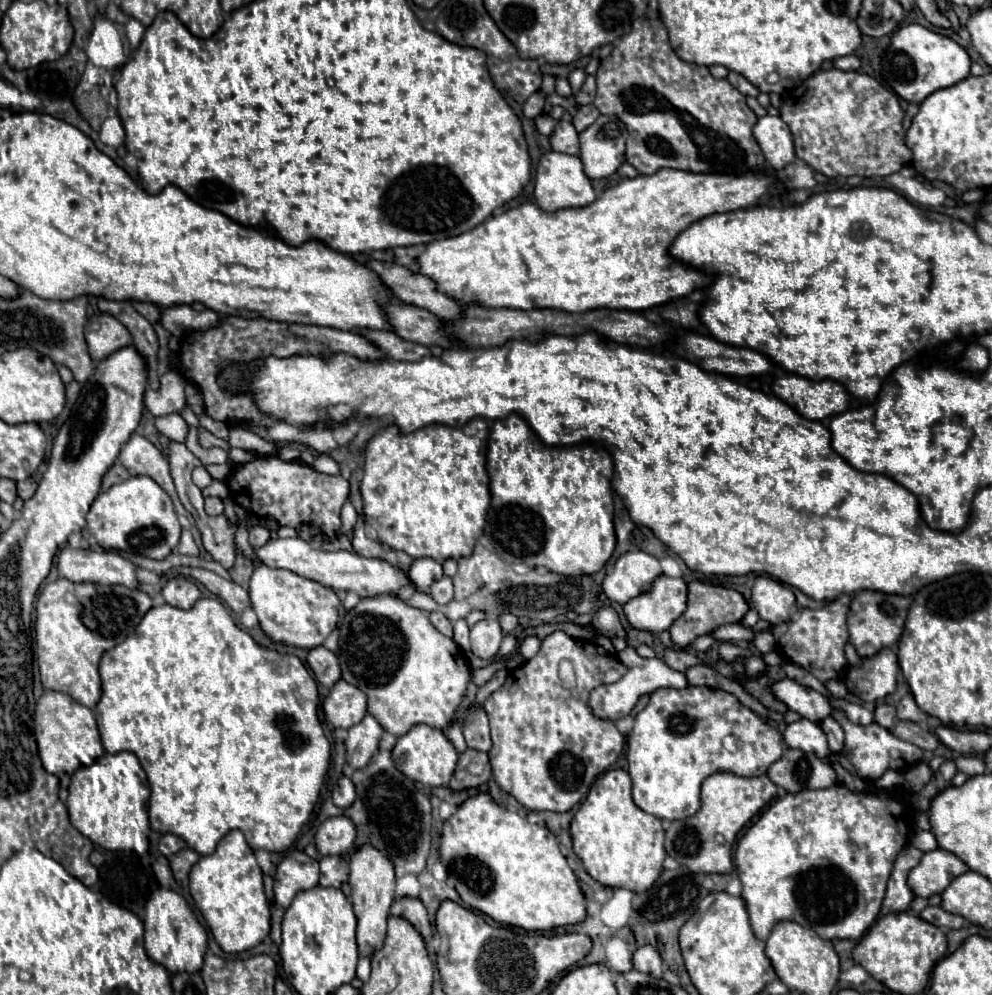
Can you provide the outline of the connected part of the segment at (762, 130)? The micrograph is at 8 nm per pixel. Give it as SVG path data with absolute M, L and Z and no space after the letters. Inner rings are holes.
M780 116L758 118L754 126L754 138L760 144L768 166L782 170L794 160L794 140L786 122Z

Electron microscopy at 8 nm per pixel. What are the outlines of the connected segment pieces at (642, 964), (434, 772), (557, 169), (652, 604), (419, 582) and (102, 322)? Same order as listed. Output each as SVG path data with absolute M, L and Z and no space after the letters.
M642 946L642 948L638 948L638 950L634 952L632 964L634 964L634 970L638 970L638 972L650 974L650 976L654 976L654 978L662 978L664 962L662 962L660 954L658 954L652 946Z
M416 724L410 728L410 732L406 736L400 736L396 740L396 746L392 748L392 758L394 758L394 766L410 780L420 782L424 786L448 786L456 762L458 762L458 754L454 750L454 746L450 744L450 740L444 736L444 732L434 730L426 724Z
M546 152L536 168L536 202L542 210L562 210L562 208L584 208L596 200L596 192L592 180L584 174L582 160L578 156L562 154L562 152Z
M658 576L648 594L640 594L624 604L624 614L632 628L660 634L682 616L686 592L688 588L682 578Z
M418 558L412 562L412 566L408 570L408 578L418 590L430 588L432 582L442 578L442 566L438 562L434 562L432 558Z
M94 314L86 324L86 342L90 356L98 362L122 346L130 346L130 332L112 314Z

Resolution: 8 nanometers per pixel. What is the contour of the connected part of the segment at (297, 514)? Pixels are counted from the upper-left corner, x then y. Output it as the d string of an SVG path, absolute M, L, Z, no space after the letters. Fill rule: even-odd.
M278 456L256 458L254 462L236 466L228 480L232 498L236 504L244 506L250 514L258 518L274 518L280 526L300 528L302 524L312 524L322 528L322 538L316 540L336 540L340 528L340 508L348 500L350 486L342 476L320 474L300 462L284 462Z

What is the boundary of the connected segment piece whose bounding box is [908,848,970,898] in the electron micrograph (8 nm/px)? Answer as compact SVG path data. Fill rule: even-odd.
M938 848L922 856L920 864L908 876L908 886L916 896L930 898L932 894L940 894L942 890L946 890L946 886L954 878L968 870L970 868L958 856Z

